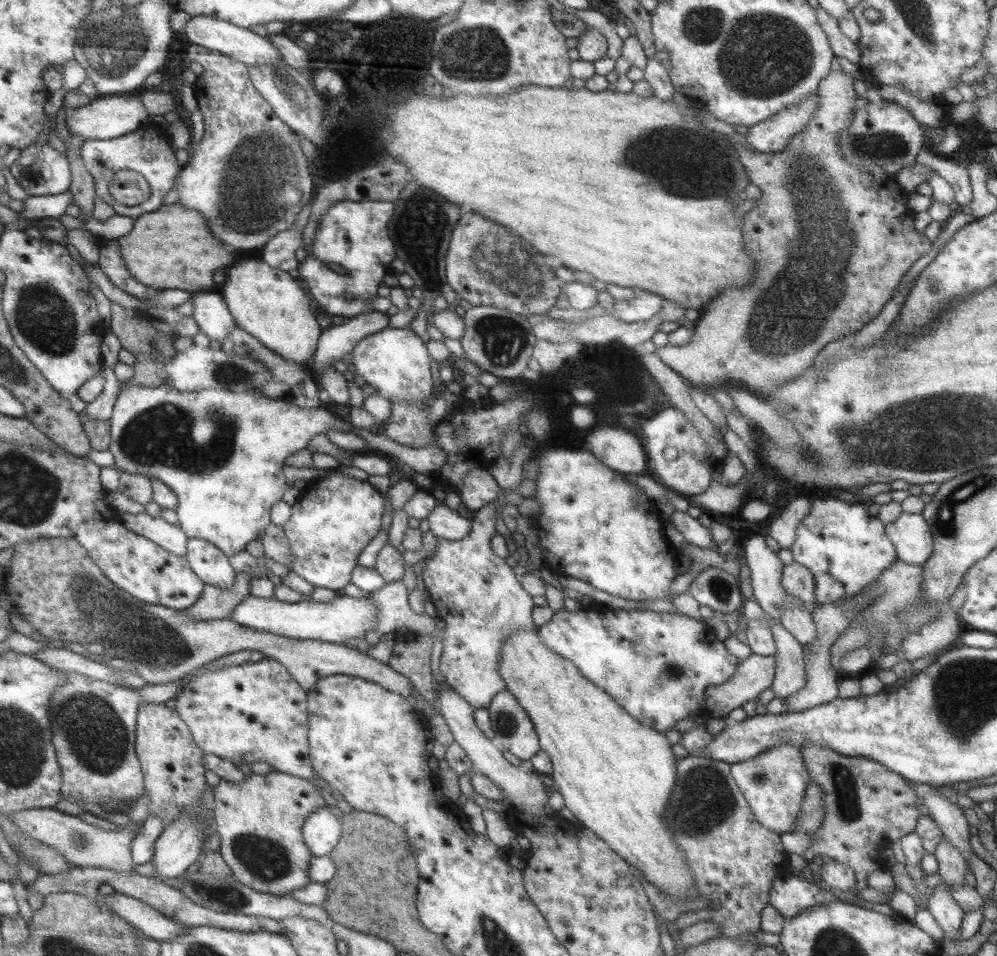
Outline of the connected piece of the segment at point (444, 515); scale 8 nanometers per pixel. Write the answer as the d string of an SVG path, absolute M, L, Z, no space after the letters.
M443 502L435 506L426 519L429 522L429 531L437 538L453 542L463 539L470 532L470 519L449 510Z

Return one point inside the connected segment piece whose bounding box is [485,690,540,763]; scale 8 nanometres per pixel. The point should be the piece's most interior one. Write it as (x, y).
(513, 731)

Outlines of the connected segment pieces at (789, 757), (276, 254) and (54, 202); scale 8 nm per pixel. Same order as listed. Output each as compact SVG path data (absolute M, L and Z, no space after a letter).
M779 744L763 750L757 757L729 763L729 766L731 778L743 793L757 822L779 834L789 832L791 825L795 823L795 817L799 815L801 801L810 782L799 749L789 744Z
M291 227L273 235L263 246L258 258L272 268L287 272L297 270L300 262L295 258L295 250L301 244L301 232Z
M69 190L41 196L29 195L23 201L21 218L25 218L27 222L36 222L42 217L49 216L57 219L58 216L65 214L65 209L69 203L73 203L73 196Z

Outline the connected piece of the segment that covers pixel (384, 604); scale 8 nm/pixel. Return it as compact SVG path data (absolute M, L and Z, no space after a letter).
M401 579L387 582L378 590L366 594L377 613L375 630L379 634L407 627L420 635L439 637L443 643L443 630L436 620L424 614L414 614L408 604L408 593Z

